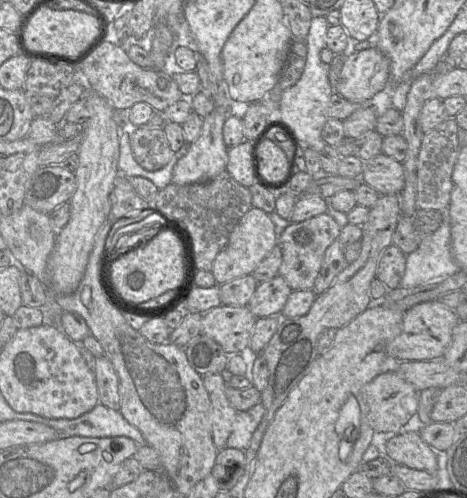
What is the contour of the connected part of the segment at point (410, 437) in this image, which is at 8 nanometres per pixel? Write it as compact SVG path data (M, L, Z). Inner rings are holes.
M407 432L391 438L387 443L387 454L396 463L408 468L436 473L437 456L417 432Z

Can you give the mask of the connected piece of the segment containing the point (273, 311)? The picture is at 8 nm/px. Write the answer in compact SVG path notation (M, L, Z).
M277 275L259 283L246 306L256 318L279 315L291 293L286 280Z

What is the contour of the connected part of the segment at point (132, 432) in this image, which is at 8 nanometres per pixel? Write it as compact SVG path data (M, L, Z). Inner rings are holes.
M98 403L92 410L74 419L45 418L33 413L19 415L19 419L40 422L55 429L59 438L82 436L105 438L125 436L138 445L145 445L142 433L131 425L118 410L113 410Z

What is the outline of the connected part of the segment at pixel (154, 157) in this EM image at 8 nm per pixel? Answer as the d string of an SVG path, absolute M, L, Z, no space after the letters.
M136 127L130 136L130 145L136 162L149 171L164 167L174 154L163 127Z

